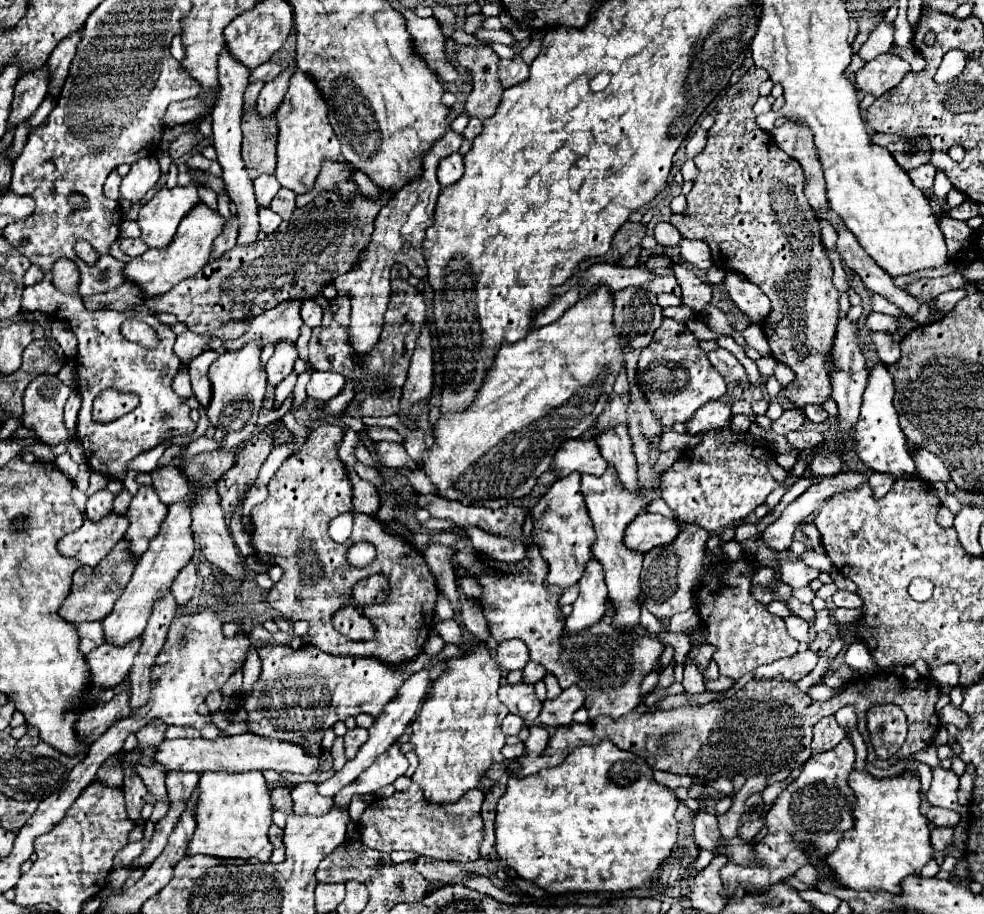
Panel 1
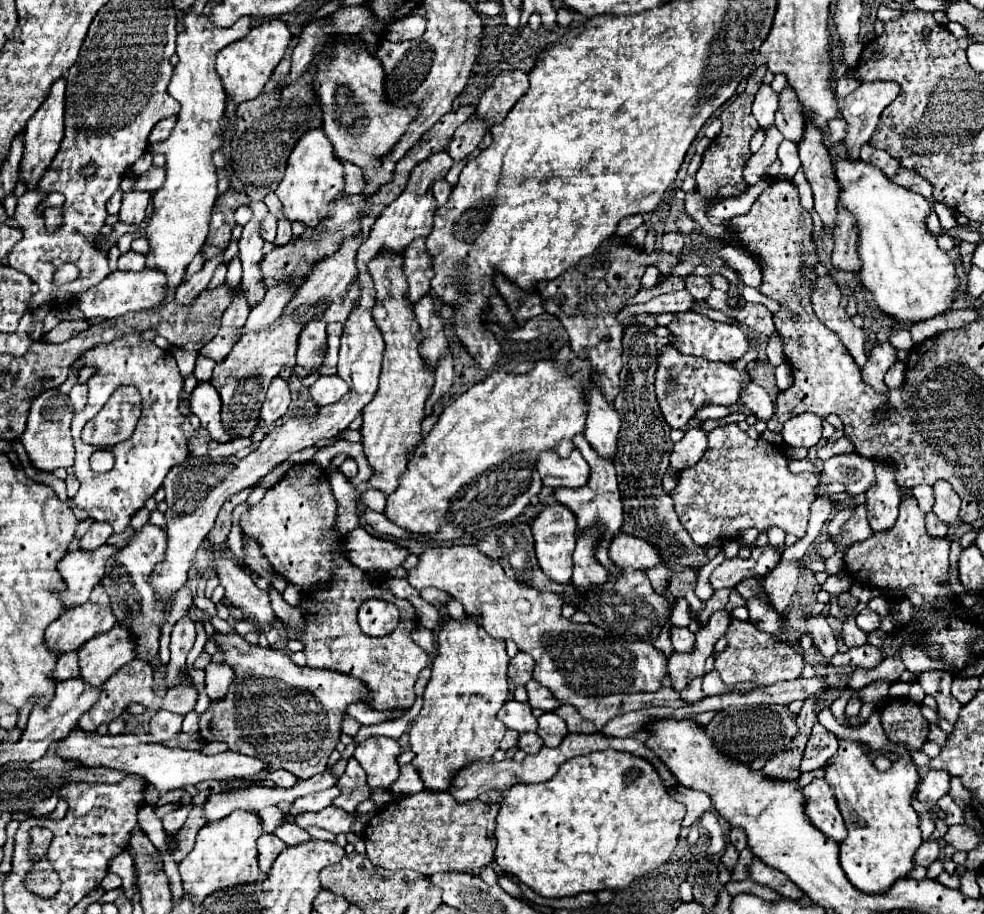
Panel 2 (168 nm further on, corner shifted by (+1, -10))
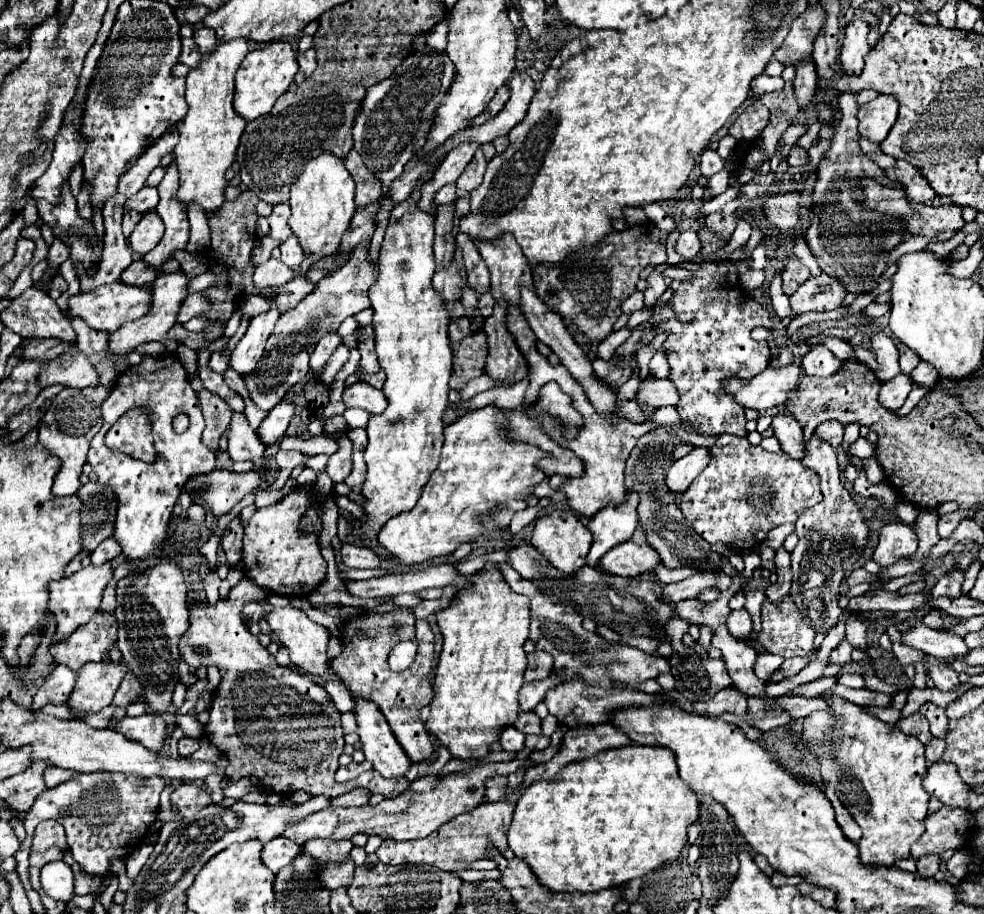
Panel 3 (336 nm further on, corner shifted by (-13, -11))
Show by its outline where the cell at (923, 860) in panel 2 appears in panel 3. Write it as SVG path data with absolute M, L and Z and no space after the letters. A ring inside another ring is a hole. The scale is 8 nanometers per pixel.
M924 855L918 859L918 873L922 877L934 877L940 867L940 855Z

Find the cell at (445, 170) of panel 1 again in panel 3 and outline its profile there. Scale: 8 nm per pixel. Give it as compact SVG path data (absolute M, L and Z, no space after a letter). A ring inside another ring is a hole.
M456 183L444 185L436 195L436 205L450 205L456 199Z

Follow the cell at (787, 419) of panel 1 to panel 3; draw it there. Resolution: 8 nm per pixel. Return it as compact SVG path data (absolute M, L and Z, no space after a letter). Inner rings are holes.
M824 421L816 427L814 435L826 443L830 443L834 449L842 445L844 439L844 425L840 421Z

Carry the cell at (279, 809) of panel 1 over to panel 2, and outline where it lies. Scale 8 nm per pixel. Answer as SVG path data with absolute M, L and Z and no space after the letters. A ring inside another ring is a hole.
M286 822L286 824L278 826L274 834L276 834L280 840L284 840L288 846L296 846L296 844L302 844L302 842L312 840L312 836L310 836L306 830L302 830L300 826L296 826L296 824L292 824L292 822Z

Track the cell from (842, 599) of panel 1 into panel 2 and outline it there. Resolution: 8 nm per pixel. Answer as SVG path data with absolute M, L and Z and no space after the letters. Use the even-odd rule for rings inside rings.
M864 608L862 612L856 614L856 624L862 632L874 632L874 630L880 630L880 616L876 612L872 612L870 608Z

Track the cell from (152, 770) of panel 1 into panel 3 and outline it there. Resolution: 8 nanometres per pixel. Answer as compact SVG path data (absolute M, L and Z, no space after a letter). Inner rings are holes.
M50 767L50 769L46 769L44 779L46 779L46 785L52 789L52 787L58 787L60 783L70 781L70 779L74 779L74 777L78 777L78 775L80 775L80 773L74 773L74 771L68 771L68 769Z

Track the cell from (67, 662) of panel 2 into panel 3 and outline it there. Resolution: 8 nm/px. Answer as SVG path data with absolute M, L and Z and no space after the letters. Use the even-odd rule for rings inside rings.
M58 665L54 669L54 673L44 681L44 687L40 687L34 695L34 701L32 701L32 707L38 709L38 707L44 707L48 703L66 703L74 691L74 685L76 685L76 673L64 665Z

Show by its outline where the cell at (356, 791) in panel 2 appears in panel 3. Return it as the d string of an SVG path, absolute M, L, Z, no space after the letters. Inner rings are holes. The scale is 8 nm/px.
M352 789L340 797L332 799L332 805L368 805L370 791L368 789Z

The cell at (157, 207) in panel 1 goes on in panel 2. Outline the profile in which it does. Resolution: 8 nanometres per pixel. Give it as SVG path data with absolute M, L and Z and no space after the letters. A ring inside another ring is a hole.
M208 2L202 16L188 12L184 18L186 30L178 34L176 40L176 54L180 60L174 66L172 82L168 86L170 96L178 100L182 108L168 140L150 146L152 154L166 154L166 182L152 196L154 212L146 224L146 234L150 240L146 268L156 268L166 274L166 290L170 290L170 294L166 294L166 302L174 300L174 290L184 280L186 266L204 246L210 230L210 214L218 198L218 178L212 154L222 148L222 130L226 126L226 92L222 92L222 82L214 68L216 54L250 32L248 16L240 18L232 28L216 28L208 20L214 6L218 6L218 2Z

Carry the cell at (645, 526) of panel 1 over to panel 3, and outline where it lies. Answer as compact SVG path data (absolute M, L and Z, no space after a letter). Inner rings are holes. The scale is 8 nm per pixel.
M624 541L608 551L600 559L600 569L610 575L622 577L640 577L644 573L652 573L660 565L660 557L654 547L636 545L634 541Z

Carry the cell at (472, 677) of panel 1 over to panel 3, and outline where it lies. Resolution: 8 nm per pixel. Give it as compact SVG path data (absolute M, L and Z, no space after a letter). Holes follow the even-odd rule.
M486 563L480 575L472 577L472 591L462 591L456 595L456 603L436 613L444 647L440 653L440 661L436 667L434 679L434 701L430 705L430 719L424 723L426 731L436 737L440 745L444 745L454 759L474 761L482 759L490 753L490 745L500 741L506 725L514 723L514 715L520 711L518 691L524 683L526 671L526 653L522 651L524 641L528 639L528 599L524 595L514 593L504 577L494 567L494 563Z

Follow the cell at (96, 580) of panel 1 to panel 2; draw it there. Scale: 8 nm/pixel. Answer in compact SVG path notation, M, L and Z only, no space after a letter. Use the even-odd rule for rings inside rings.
M98 584L98 586L92 590L92 596L90 596L90 600L88 600L84 606L76 606L76 608L66 610L58 620L54 620L54 622L46 628L44 642L46 642L46 648L48 648L50 652L56 652L56 654L74 652L74 650L82 648L90 638L94 638L94 636L98 636L98 634L104 634L106 630L112 630L114 624L116 624L116 618L114 618L112 610L110 610L108 594L106 594L106 590Z

